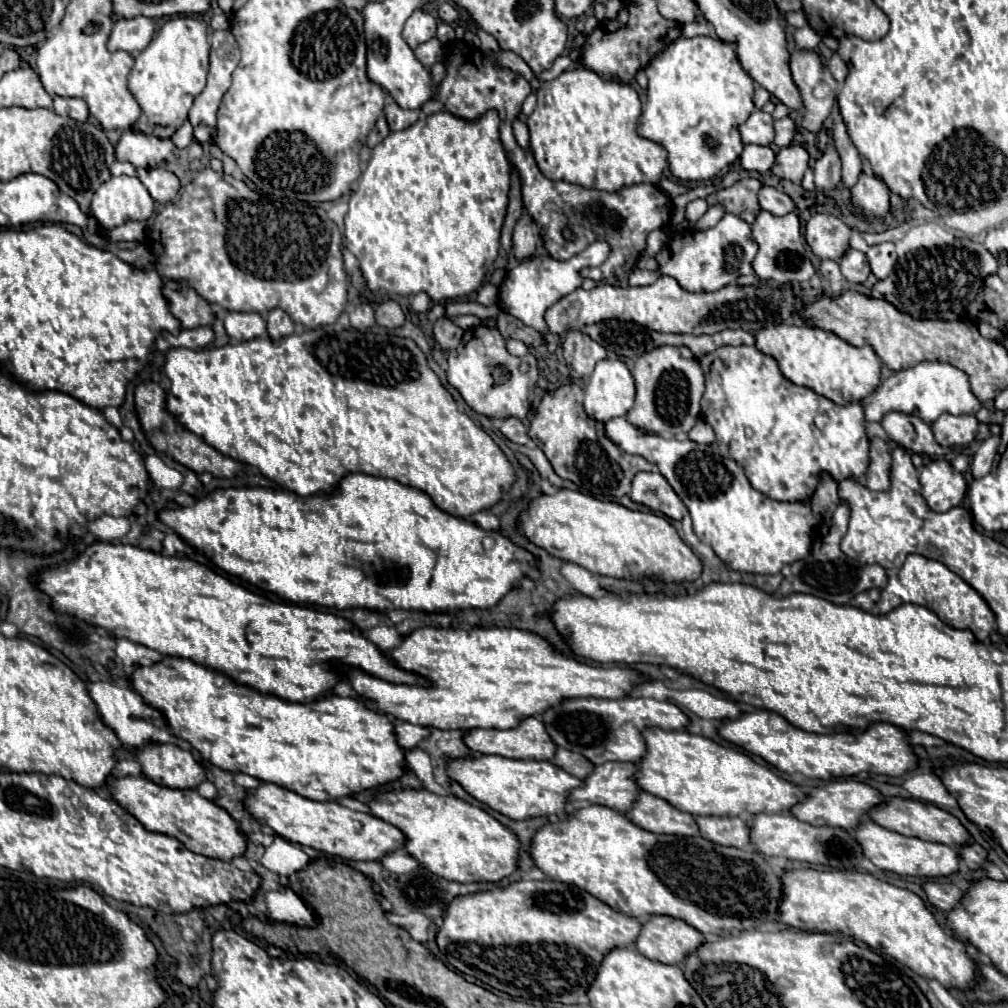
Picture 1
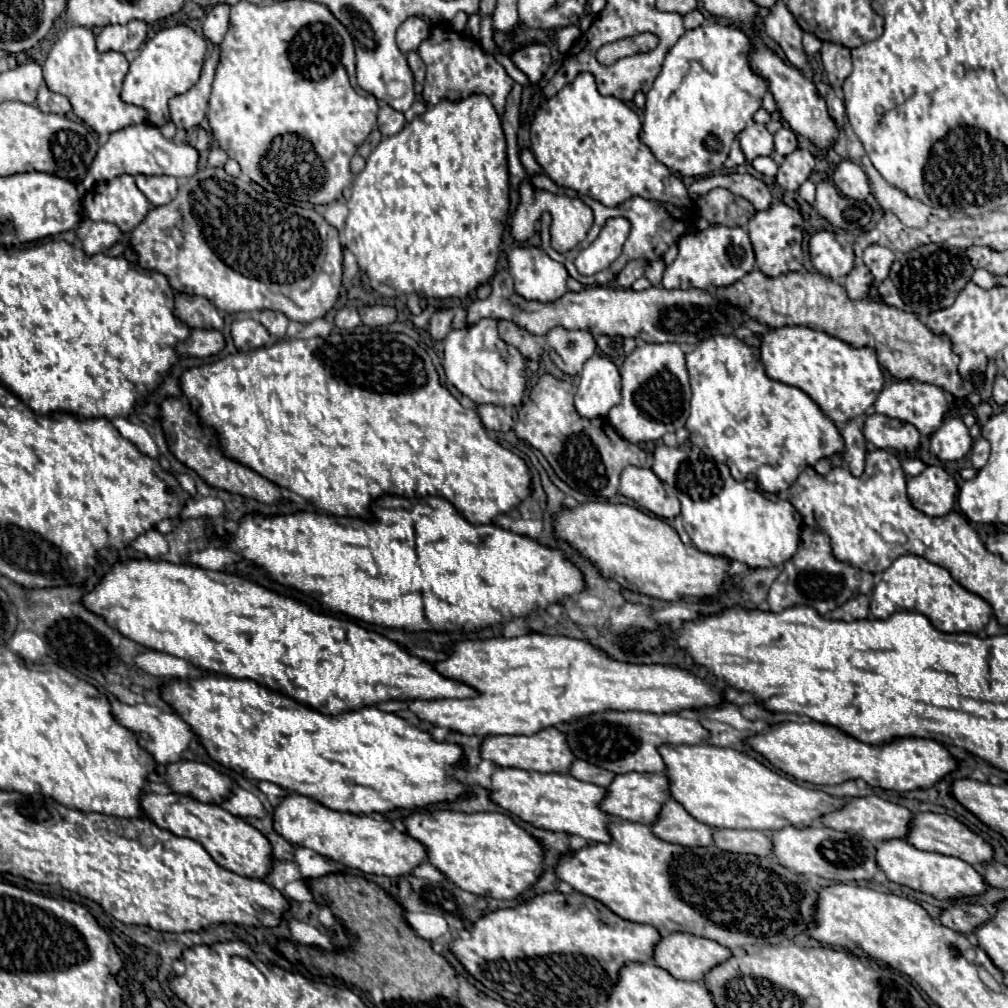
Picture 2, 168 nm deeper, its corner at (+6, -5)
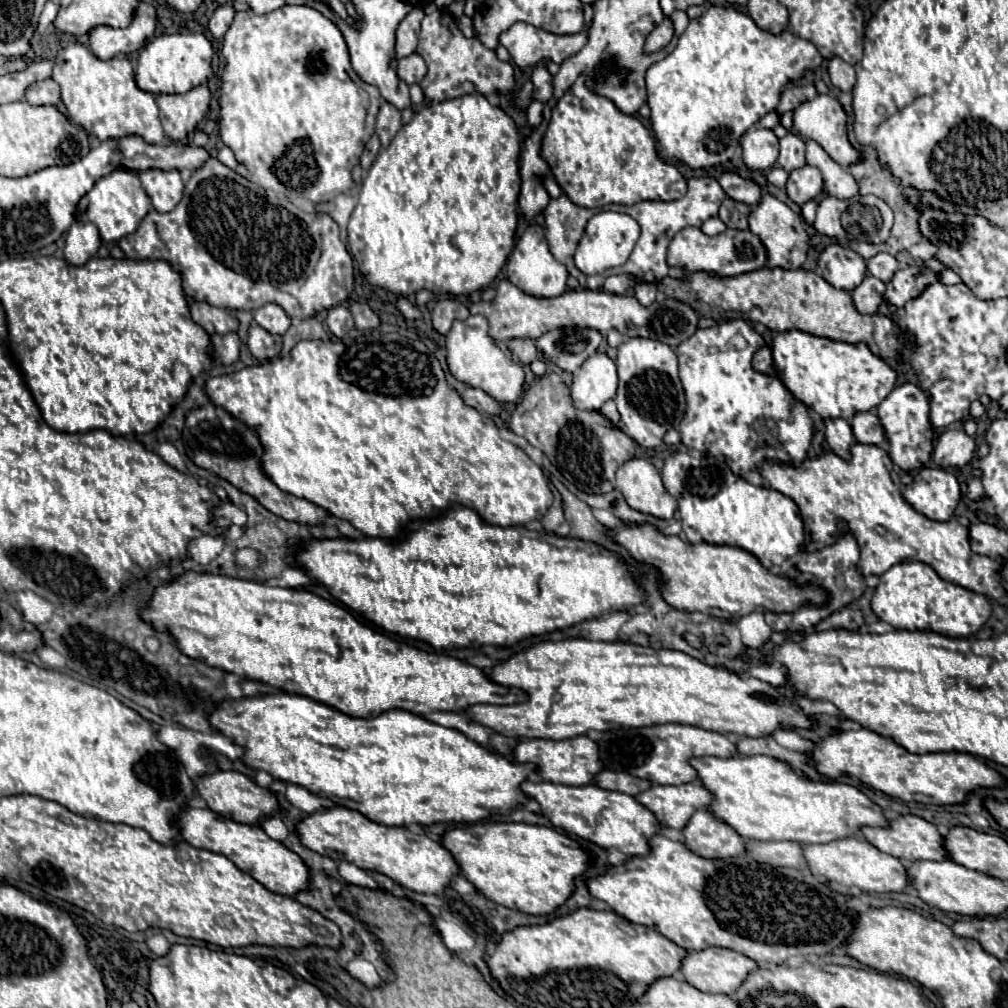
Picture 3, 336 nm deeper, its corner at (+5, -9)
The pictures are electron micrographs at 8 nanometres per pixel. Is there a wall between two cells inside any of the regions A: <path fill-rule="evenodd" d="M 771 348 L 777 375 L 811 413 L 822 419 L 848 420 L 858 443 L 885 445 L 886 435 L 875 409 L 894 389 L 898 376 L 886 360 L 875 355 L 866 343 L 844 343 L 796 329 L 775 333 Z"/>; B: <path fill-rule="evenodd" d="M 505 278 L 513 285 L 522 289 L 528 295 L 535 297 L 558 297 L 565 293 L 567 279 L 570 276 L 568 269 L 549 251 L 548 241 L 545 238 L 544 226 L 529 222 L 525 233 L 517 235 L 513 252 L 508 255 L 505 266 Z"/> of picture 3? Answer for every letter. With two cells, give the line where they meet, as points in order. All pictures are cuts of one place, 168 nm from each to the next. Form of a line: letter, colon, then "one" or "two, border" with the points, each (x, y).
A: two, border (874, 411), (859, 411), (849, 421)
B: one

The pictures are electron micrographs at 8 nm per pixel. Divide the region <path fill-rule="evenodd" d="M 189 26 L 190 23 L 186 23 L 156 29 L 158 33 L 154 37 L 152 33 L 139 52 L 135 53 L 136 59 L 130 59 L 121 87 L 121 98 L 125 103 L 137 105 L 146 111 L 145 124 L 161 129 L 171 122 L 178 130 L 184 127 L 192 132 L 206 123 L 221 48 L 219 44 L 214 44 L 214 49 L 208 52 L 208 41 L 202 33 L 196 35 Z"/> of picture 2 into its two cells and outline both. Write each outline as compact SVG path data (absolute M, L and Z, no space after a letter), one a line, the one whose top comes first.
M190 23L178 24L174 27L156 29L158 33L150 35L139 52L130 59L128 71L121 87L122 101L142 107L147 113L145 124L161 129L171 122L169 101L176 95L183 95L199 81L205 56L208 54L207 44L202 33L198 35L190 29Z
M214 44L213 48L205 56L203 69L196 85L183 95L176 95L169 101L171 123L178 130L184 127L184 129L191 129L190 132L192 132L206 123L212 82L220 63L221 48L219 44Z

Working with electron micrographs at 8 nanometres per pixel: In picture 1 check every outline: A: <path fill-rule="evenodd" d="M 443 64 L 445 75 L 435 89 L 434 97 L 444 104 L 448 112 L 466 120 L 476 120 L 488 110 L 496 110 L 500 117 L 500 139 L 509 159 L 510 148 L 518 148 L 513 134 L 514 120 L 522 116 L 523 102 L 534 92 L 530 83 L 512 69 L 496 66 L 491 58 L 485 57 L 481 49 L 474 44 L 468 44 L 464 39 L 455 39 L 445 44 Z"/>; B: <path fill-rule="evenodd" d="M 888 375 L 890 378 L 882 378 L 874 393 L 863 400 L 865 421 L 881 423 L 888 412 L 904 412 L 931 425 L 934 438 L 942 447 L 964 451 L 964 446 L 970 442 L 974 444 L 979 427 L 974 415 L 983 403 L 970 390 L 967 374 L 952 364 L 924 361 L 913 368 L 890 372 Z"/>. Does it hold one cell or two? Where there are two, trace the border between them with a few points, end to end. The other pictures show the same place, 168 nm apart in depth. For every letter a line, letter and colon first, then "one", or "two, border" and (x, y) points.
A: one
B: two, border (973, 415), (953, 415), (944, 412), (931, 425)

